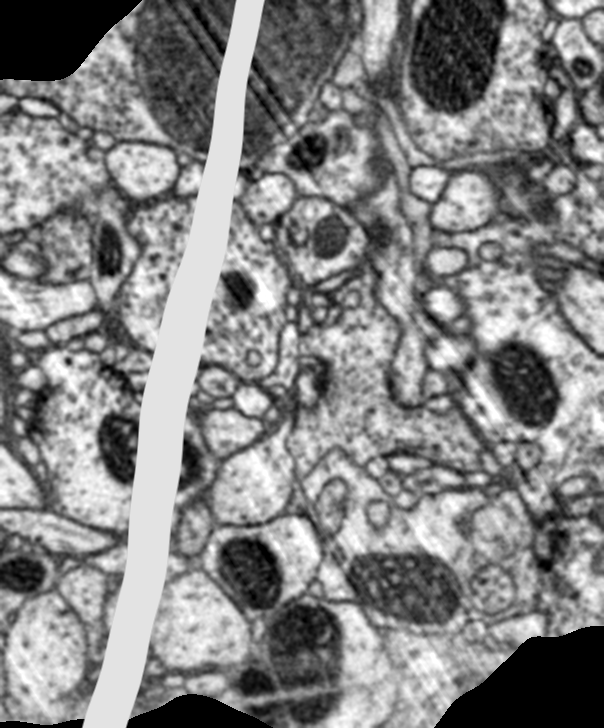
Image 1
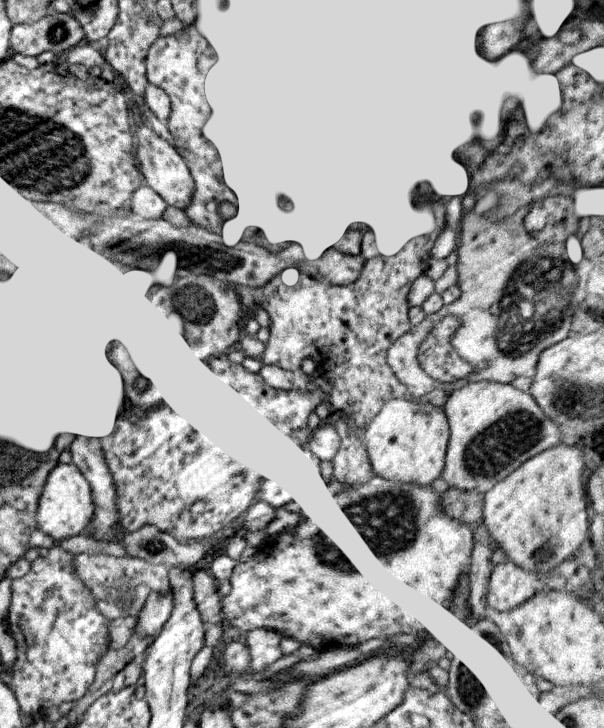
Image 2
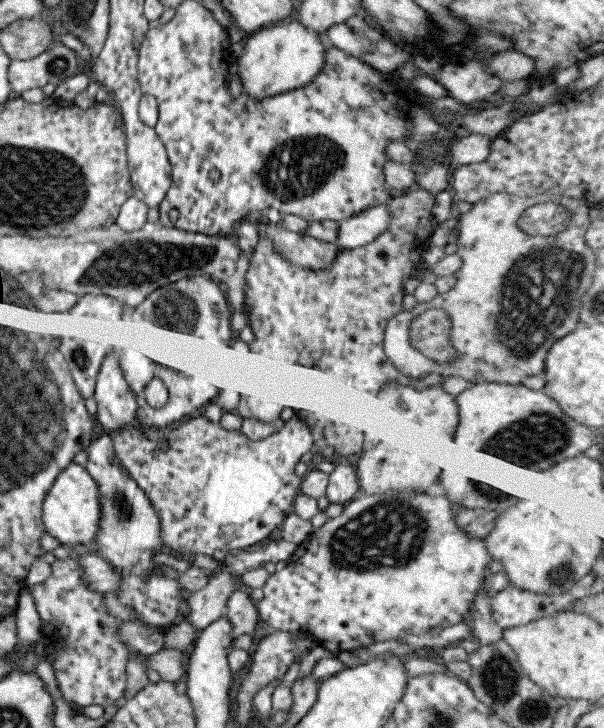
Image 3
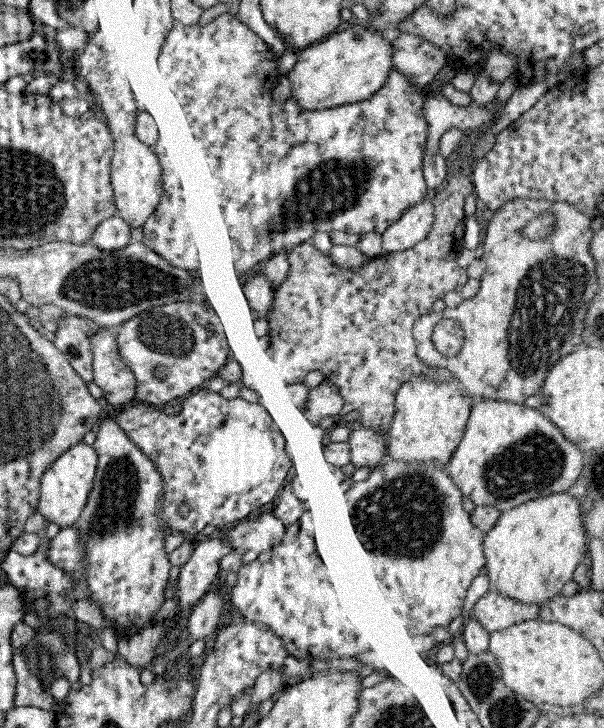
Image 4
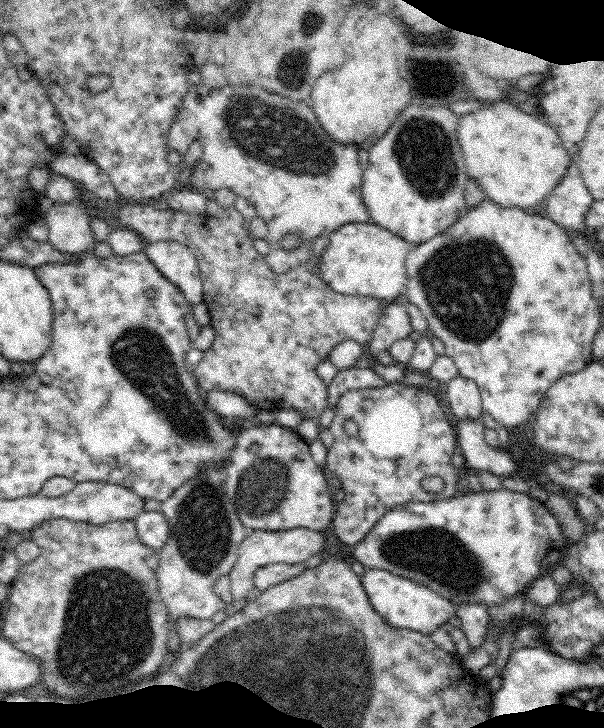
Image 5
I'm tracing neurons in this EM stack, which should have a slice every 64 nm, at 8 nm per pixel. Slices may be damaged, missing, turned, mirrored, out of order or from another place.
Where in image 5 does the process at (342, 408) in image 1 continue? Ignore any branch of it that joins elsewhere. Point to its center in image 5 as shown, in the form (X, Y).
(271, 331)

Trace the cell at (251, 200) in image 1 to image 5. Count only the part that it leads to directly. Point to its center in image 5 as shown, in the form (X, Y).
(291, 547)

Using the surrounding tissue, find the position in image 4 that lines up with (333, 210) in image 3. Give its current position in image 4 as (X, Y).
(376, 220)

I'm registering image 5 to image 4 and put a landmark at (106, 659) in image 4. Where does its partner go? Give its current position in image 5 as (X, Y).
(578, 565)

